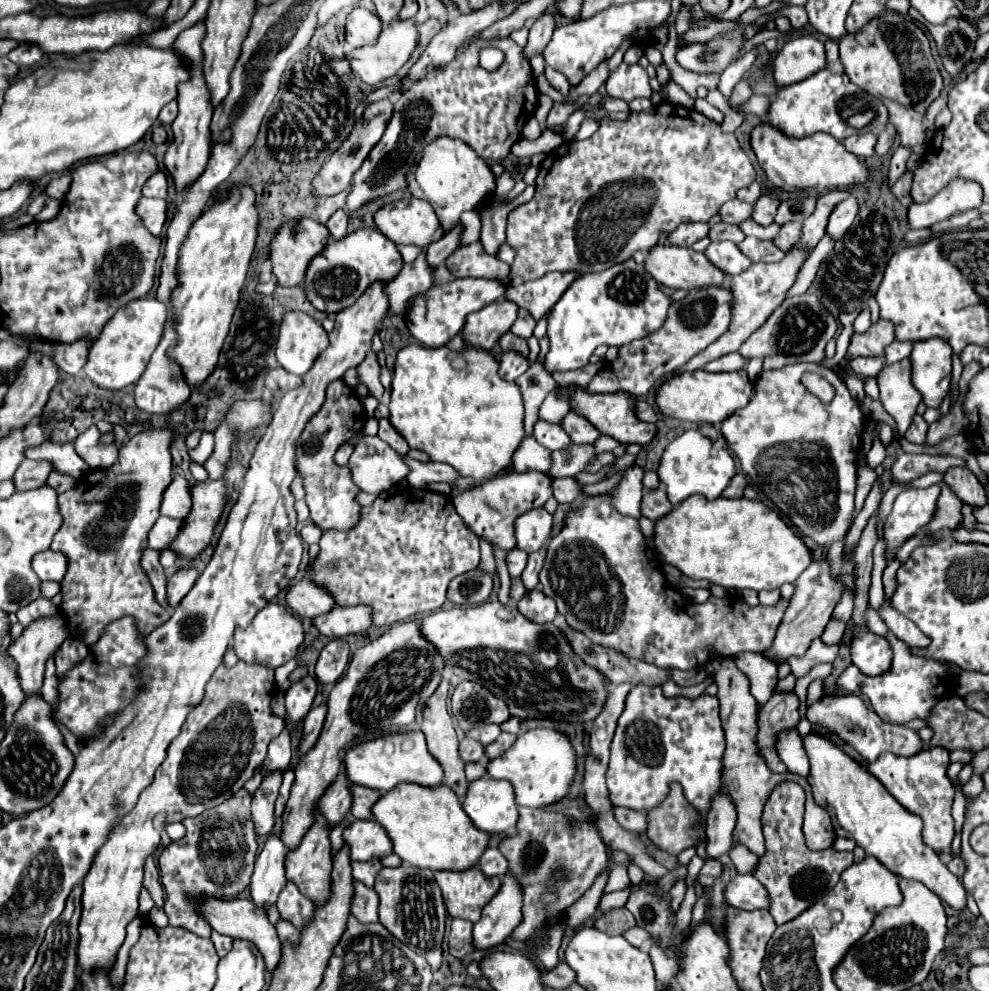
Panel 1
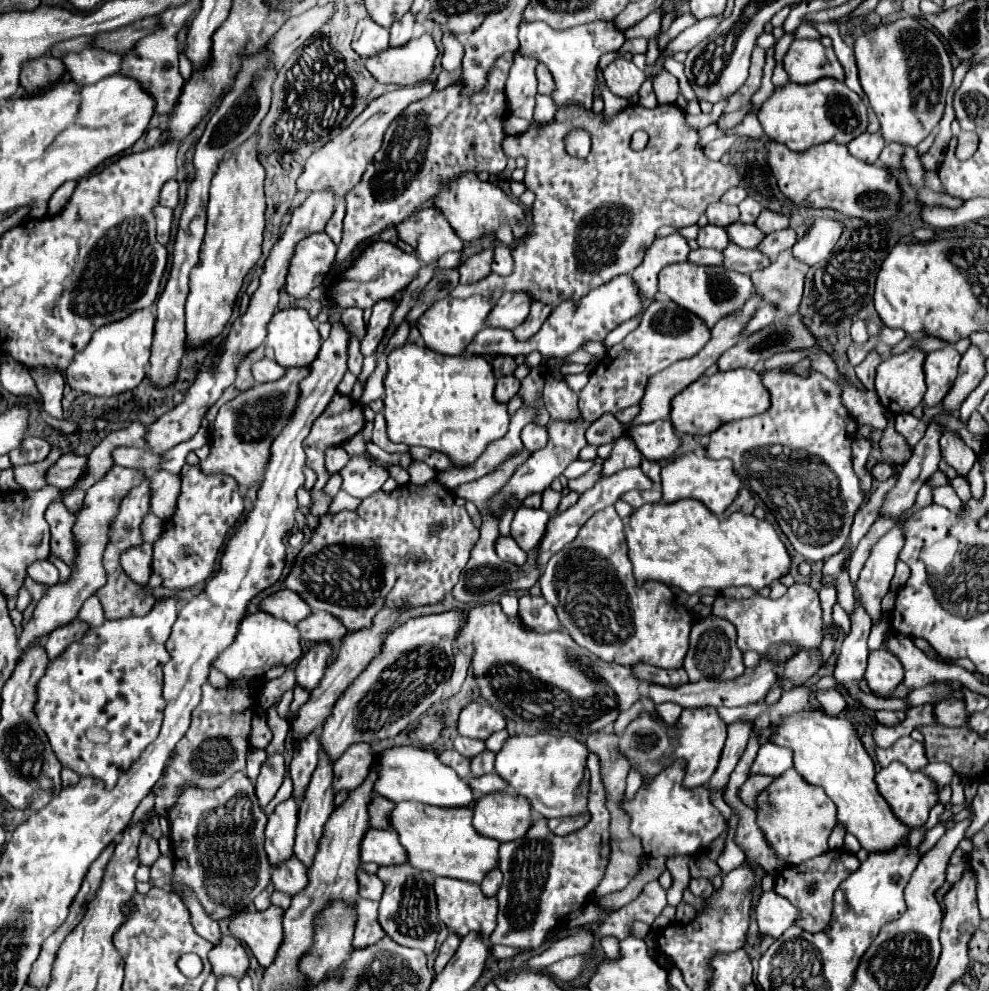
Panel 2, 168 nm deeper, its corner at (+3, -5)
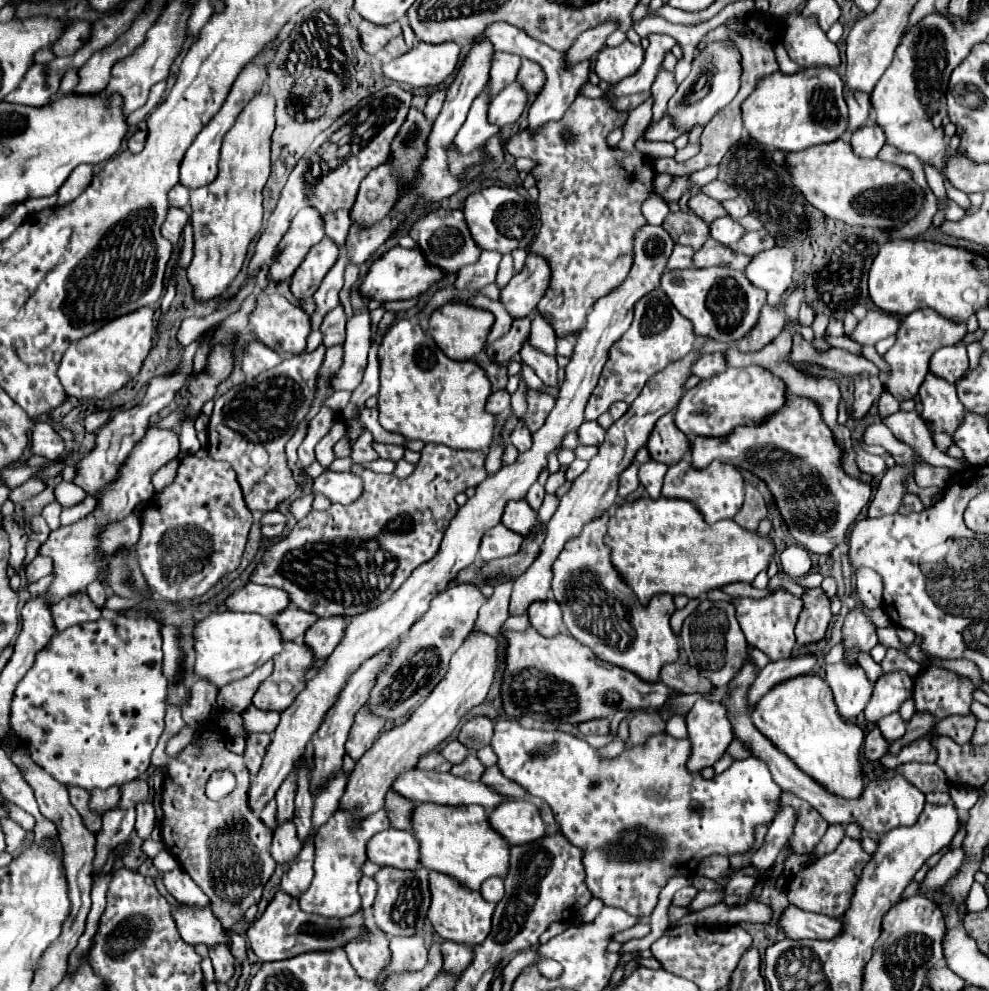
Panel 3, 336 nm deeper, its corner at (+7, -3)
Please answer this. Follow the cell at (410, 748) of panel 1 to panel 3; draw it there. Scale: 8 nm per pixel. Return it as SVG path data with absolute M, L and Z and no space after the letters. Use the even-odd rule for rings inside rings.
M417 768L409 770L397 784L393 784L395 792L401 792L401 796L407 796L413 802L435 802L435 804L447 804L447 806L467 806L467 804L479 804L485 810L497 808L505 798L499 796L493 788L485 786L483 782L467 782L463 778L455 778L449 774L439 774L439 772L417 772Z

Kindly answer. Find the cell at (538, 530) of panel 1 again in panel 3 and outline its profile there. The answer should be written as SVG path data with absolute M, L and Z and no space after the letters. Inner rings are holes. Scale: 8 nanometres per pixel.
M509 500L501 522L509 530L525 536L525 534L529 534L529 528L533 528L533 524L537 524L537 514L525 500Z

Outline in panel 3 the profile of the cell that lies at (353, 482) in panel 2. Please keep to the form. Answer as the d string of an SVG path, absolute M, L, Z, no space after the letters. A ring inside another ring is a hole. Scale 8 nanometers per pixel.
M329 470L313 480L313 492L325 496L331 504L351 504L361 496L361 478L353 476L351 472L331 472Z

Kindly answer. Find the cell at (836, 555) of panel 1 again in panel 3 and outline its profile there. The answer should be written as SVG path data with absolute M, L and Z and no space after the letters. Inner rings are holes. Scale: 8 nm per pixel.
M843 642L836 644L826 655L825 663L826 664L835 664L843 660L845 656L845 650Z

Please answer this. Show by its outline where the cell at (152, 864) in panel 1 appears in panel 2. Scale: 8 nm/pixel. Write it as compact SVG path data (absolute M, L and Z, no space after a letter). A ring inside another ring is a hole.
M143 834L141 844L139 844L139 862L141 862L143 866L153 866L159 856L161 856L159 844L157 844L149 834Z

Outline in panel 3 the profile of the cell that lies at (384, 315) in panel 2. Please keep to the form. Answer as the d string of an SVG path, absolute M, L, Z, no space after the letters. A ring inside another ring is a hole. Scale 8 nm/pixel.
M355 314L347 324L347 340L343 344L343 364L329 380L331 388L353 392L361 380L367 366L367 352L371 346L371 320L369 314Z

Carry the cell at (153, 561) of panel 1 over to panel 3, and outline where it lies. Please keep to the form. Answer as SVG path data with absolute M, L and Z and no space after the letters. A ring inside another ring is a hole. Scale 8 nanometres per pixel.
M129 514L123 520L105 524L105 528L99 532L97 538L99 538L101 550L105 550L107 554L113 554L113 552L117 552L117 548L135 546L139 532L141 532L141 526L139 526L137 516Z

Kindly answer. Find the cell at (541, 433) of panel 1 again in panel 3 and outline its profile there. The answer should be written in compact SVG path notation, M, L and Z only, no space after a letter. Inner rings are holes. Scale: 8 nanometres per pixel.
M517 426L511 432L511 444L517 448L519 454L523 454L525 450L531 448L531 432L525 426Z

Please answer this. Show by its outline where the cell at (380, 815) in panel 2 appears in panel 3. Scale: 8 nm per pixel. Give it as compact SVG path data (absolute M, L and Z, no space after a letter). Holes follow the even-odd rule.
M389 790L389 796L385 798L385 810L389 812L391 824L393 828L399 830L411 830L411 816L413 816L413 808L415 804L411 800L407 800L405 796L397 794L395 790Z

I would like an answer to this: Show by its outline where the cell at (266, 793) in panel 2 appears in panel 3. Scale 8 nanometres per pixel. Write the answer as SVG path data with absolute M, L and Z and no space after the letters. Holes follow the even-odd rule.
M249 734L245 744L245 766L251 772L251 776L257 774L257 768L261 768L261 760L265 756L265 748L269 746L271 736L269 734Z

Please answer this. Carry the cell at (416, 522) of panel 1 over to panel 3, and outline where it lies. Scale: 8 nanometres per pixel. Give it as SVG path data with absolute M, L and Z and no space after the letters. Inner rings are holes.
M425 444L415 472L407 478L397 478L395 474L377 474L363 468L361 464L353 464L351 472L363 480L363 494L349 506L333 504L325 512L311 510L311 514L297 522L285 538L265 548L263 558L251 572L249 580L255 584L285 590L293 606L313 612L317 616L355 616L367 612L369 608L375 608L379 602L389 600L389 596L411 576L417 566L437 554L451 514L457 514L459 510L455 496L487 478L483 462L483 450L461 452L443 444ZM435 514L447 516L445 520L439 520L435 518Z

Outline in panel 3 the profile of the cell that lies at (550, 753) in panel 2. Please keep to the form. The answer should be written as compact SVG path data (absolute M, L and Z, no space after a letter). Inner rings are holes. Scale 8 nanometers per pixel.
M501 720L495 722L491 748L499 758L499 770L529 794L545 800L553 808L563 836L583 850L585 884L593 898L599 898L605 906L621 908L631 916L651 916L667 880L673 876L693 876L705 856L749 852L755 844L755 828L769 826L779 812L781 788L773 784L769 768L761 760L753 760L751 756L735 760L723 774L705 780L699 772L687 770L691 742L677 740L667 732L649 736L643 744L615 758L601 758L597 748L569 732L527 730L517 720ZM625 832L629 832L629 842L621 840Z

